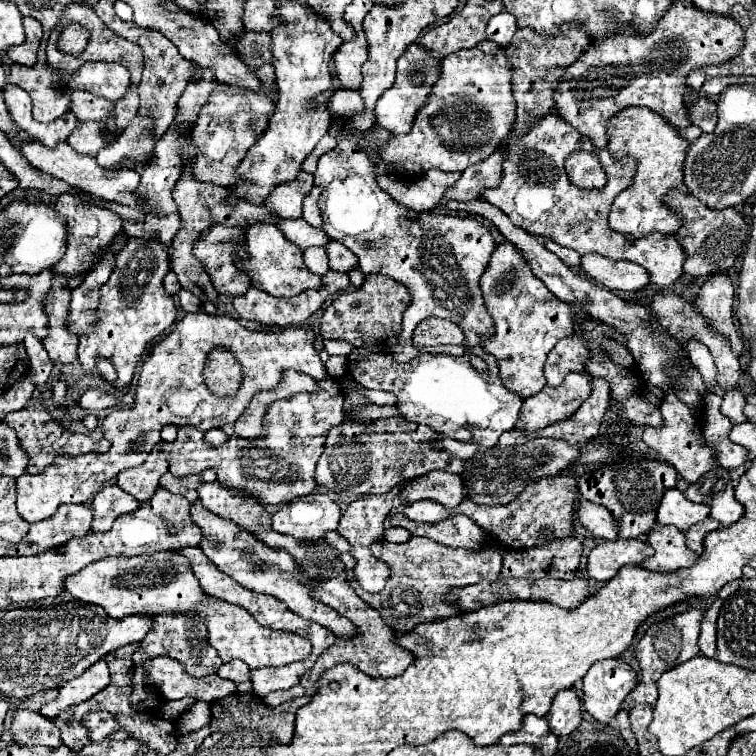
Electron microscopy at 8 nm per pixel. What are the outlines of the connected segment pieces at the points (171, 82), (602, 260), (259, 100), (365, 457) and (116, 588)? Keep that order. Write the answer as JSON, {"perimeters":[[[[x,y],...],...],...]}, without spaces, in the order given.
{"perimeters":[[[[147,31],[145,43],[139,43],[139,45],[141,45],[143,55],[145,55],[143,81],[139,83],[139,97],[141,97],[139,115],[155,119],[155,127],[151,131],[151,137],[153,137],[153,143],[157,143],[159,137],[173,123],[175,109],[177,109],[177,99],[185,91],[185,87],[191,79],[191,61],[183,59],[183,55],[179,55],[177,47],[163,33],[157,33],[157,31]]],[[[585,255],[581,257],[581,271],[611,291],[617,289],[631,293],[649,285],[647,269],[631,261],[611,261],[601,255]]],[[[261,65],[261,67],[255,67],[253,71],[259,77],[259,91],[251,91],[251,89],[243,89],[243,87],[229,89],[235,85],[215,81],[213,95],[209,95],[209,101],[201,107],[199,119],[191,131],[193,141],[197,145],[197,149],[195,149],[197,159],[191,165],[191,173],[195,175],[195,179],[219,183],[225,187],[239,185],[241,177],[237,173],[237,167],[243,161],[245,153],[249,151],[249,145],[253,145],[255,139],[259,139],[261,133],[265,131],[271,111],[275,107],[273,65]]],[[[387,417],[371,423],[343,421],[331,427],[325,443],[325,451],[315,469],[315,481],[319,487],[335,491],[337,495],[357,499],[363,495],[389,493],[397,483],[413,477],[427,475],[441,469],[447,473],[461,473],[463,461],[453,455],[429,449],[427,443],[437,439],[439,433],[427,425],[413,423],[405,417]]],[[[159,551],[153,555],[135,557],[105,557],[89,563],[87,567],[81,569],[81,573],[65,577],[63,589],[83,603],[101,605],[107,611],[107,615],[115,619],[135,613],[159,615],[195,611],[207,627],[207,641],[219,651],[223,663],[241,659],[249,665],[249,669],[281,667],[307,659],[311,655],[309,639],[303,639],[291,631],[275,631],[263,627],[243,607],[207,595],[201,589],[197,577],[193,575],[189,559],[179,551]]]]}

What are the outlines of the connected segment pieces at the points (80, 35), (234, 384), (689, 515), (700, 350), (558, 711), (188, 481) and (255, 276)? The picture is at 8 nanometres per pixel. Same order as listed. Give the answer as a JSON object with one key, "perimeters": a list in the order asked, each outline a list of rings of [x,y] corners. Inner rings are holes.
{"perimeters":[[[[67,25],[65,31],[59,37],[59,45],[57,47],[61,51],[65,51],[65,53],[77,55],[87,45],[87,39],[89,39],[89,35],[87,35],[87,31],[83,27],[79,27],[79,25]]],[[[213,347],[213,351],[207,355],[205,361],[205,369],[203,369],[203,379],[205,385],[209,387],[209,391],[217,397],[233,397],[243,383],[243,367],[241,363],[235,359],[235,353],[229,351],[227,347]]],[[[673,487],[661,499],[661,505],[657,509],[657,523],[659,525],[673,525],[679,531],[687,531],[691,525],[699,523],[707,515],[709,515],[707,505],[689,501],[683,495],[683,491]]],[[[689,337],[685,349],[687,349],[691,361],[693,361],[693,363],[699,367],[699,371],[703,373],[707,391],[711,391],[711,387],[715,385],[715,367],[713,367],[713,361],[711,361],[709,349],[707,349],[701,341],[697,341],[695,337]]],[[[563,689],[555,695],[549,713],[545,715],[551,731],[561,737],[575,731],[581,723],[581,701],[575,689]]],[[[171,473],[163,475],[161,477],[161,487],[165,487],[167,491],[175,493],[175,495],[181,495],[185,497],[187,501],[195,503],[197,501],[197,491],[195,491],[195,485],[199,485],[201,481],[201,475],[185,475],[185,477],[175,477]]],[[[255,223],[247,227],[241,247],[245,249],[247,257],[237,259],[237,267],[249,275],[253,287],[259,287],[261,291],[269,291],[269,295],[277,299],[289,299],[303,291],[309,291],[309,289],[319,291],[323,287],[321,277],[305,269],[305,263],[301,257],[303,251],[295,247],[273,223]],[[291,265],[293,269],[289,269]]]]}

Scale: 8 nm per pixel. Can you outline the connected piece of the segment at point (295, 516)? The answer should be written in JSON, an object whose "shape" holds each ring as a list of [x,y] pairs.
{"shape":[[[319,489],[309,497],[299,497],[273,515],[273,529],[299,541],[319,541],[339,525],[339,505]]]}

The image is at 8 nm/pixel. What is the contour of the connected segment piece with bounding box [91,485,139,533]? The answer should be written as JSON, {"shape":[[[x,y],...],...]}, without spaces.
{"shape":[[[107,485],[95,495],[91,507],[93,507],[91,531],[105,533],[111,529],[113,521],[119,515],[135,511],[139,507],[139,503],[135,499],[131,499],[131,495],[121,491],[117,485]]]}

